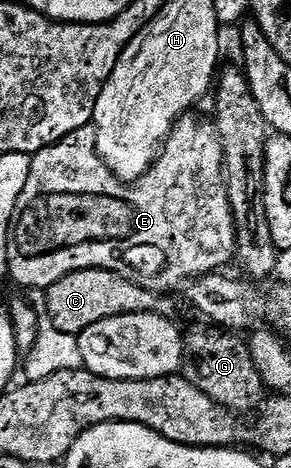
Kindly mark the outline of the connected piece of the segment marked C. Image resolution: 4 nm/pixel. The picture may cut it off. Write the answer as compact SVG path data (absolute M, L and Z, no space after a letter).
M87 268L66 274L58 278L46 289L48 294L48 306L46 319L54 322L62 334L70 334L79 337L86 326L94 326L94 322L106 322L106 318L114 318L122 314L142 314L153 312L159 316L175 317L176 304L173 297L168 294L151 292L141 284L126 279L122 274L102 270L101 268Z

